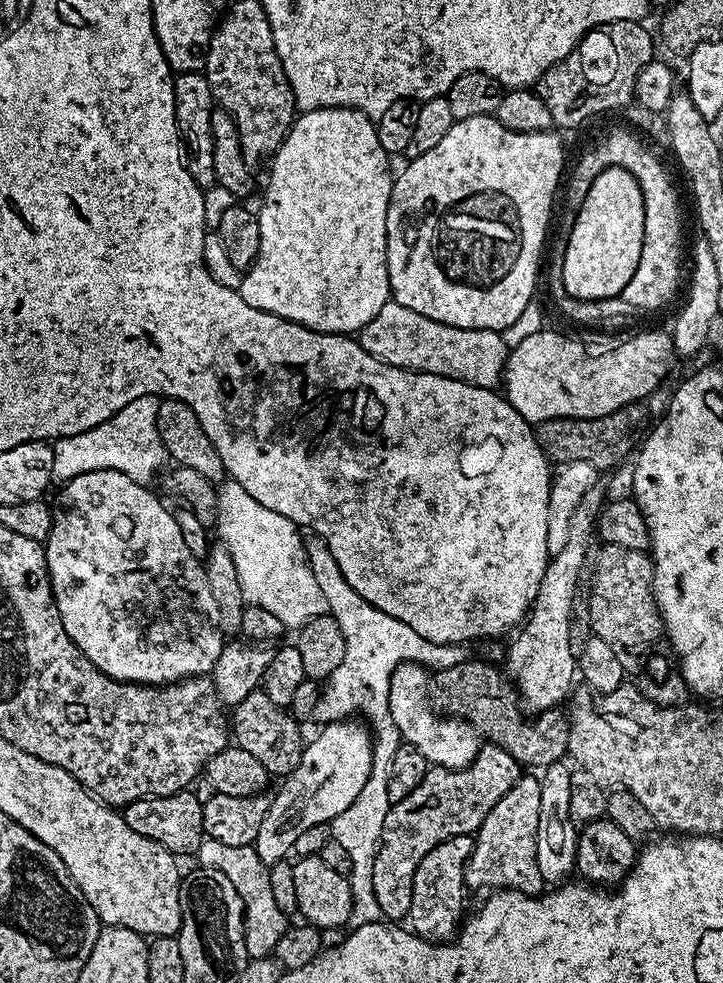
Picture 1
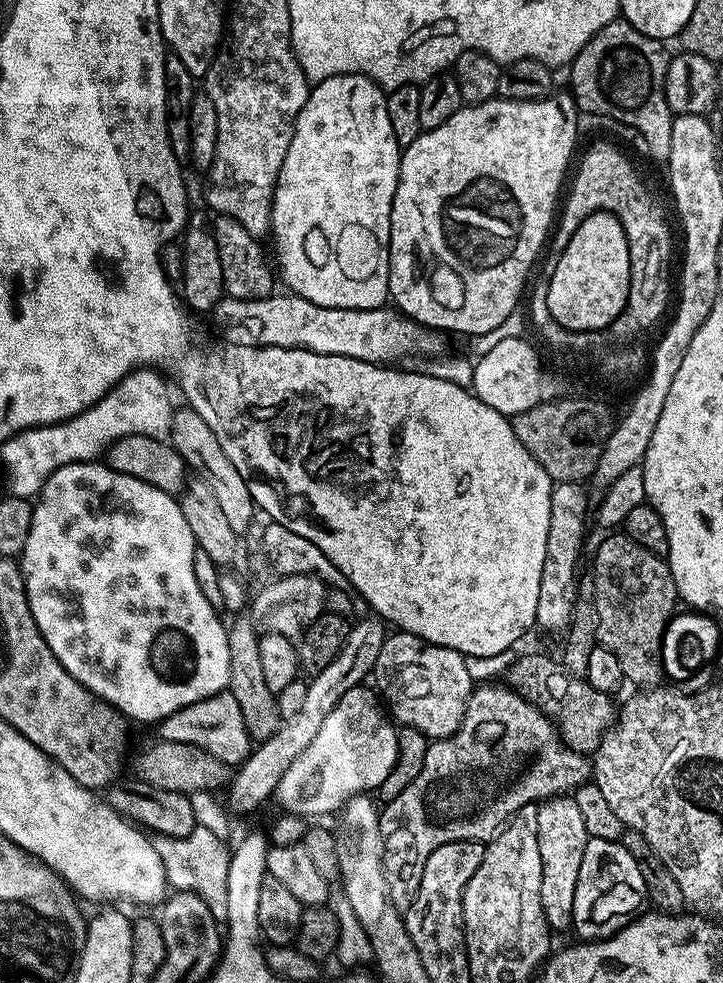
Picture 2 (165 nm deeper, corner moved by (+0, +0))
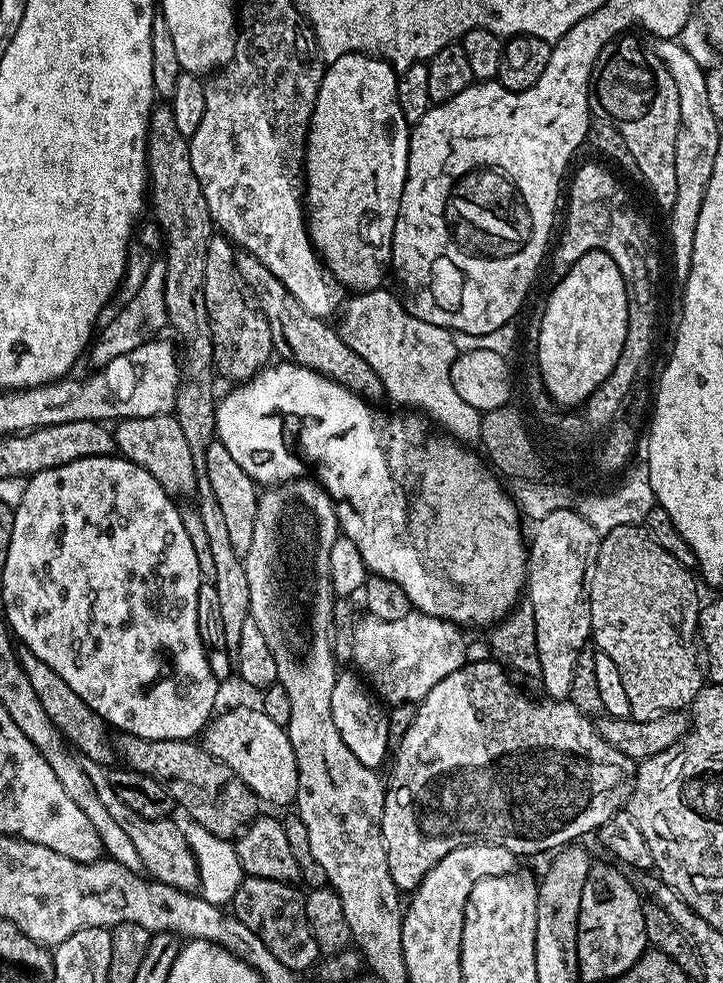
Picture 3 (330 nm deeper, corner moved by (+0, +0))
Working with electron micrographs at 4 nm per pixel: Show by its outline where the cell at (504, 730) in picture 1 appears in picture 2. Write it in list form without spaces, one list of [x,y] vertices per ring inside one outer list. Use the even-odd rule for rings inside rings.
[[[517,655],[507,670],[506,684],[540,709],[555,724],[560,739],[576,752],[595,753],[618,715],[617,705],[612,705],[613,697],[609,693],[594,690],[588,680],[568,673],[556,658]]]

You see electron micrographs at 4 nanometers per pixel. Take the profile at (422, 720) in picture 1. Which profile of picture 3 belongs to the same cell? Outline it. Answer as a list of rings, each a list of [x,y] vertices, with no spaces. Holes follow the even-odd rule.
[[[415,610],[393,620],[377,620],[369,615],[363,619],[352,629],[351,663],[385,705],[419,705],[442,678],[454,674],[454,670],[466,663],[465,633],[449,620]]]

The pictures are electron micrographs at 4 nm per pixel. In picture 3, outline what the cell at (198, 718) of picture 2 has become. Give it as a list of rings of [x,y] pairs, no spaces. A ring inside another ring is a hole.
[[[259,707],[232,708],[213,715],[202,733],[202,745],[234,772],[265,805],[291,805],[298,794],[298,766],[290,738],[278,722],[270,722]]]

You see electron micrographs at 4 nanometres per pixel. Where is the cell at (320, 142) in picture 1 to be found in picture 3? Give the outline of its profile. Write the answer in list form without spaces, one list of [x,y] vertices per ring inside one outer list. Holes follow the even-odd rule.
[[[351,52],[342,58],[331,61],[327,65],[320,83],[318,98],[314,102],[314,110],[312,111],[312,120],[308,124],[308,147],[304,150],[304,175],[302,177],[304,187],[302,195],[306,205],[308,237],[312,239],[313,246],[320,254],[320,259],[334,274],[336,281],[353,293],[379,289],[385,283],[383,282],[384,275],[389,275],[392,263],[392,239],[394,238],[394,226],[400,209],[402,190],[408,173],[408,138],[410,135],[410,126],[406,122],[406,118],[402,118],[402,106],[398,106],[397,75],[396,69],[387,60],[381,60],[378,56],[369,56],[362,52]]]

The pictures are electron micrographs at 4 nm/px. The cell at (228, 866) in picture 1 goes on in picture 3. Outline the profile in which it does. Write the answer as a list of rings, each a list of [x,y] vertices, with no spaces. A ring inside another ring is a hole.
[[[93,760],[83,761],[87,777],[94,783],[95,793],[102,801],[102,806],[117,820],[117,825],[130,837],[130,842],[134,842],[138,849],[138,858],[144,864],[144,872],[151,879],[162,882],[166,886],[174,886],[183,892],[196,892],[200,886],[198,878],[198,862],[190,850],[190,846],[184,837],[183,827],[179,823],[175,824],[175,819],[164,817],[162,819],[142,818],[140,814],[130,809],[114,793],[110,786],[108,772],[101,764],[94,763]]]

